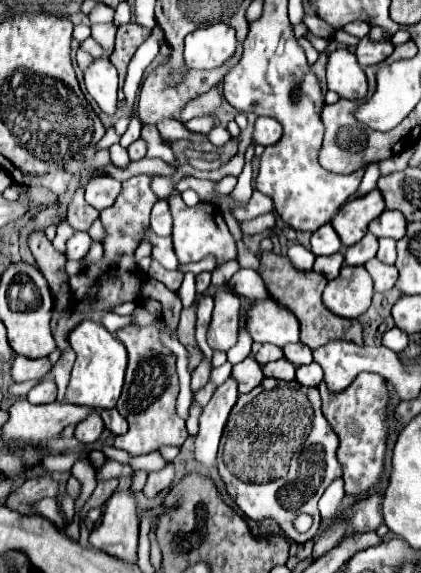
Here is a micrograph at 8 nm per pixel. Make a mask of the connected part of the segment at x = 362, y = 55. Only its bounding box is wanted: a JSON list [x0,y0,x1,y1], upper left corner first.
[356,37,392,67]

